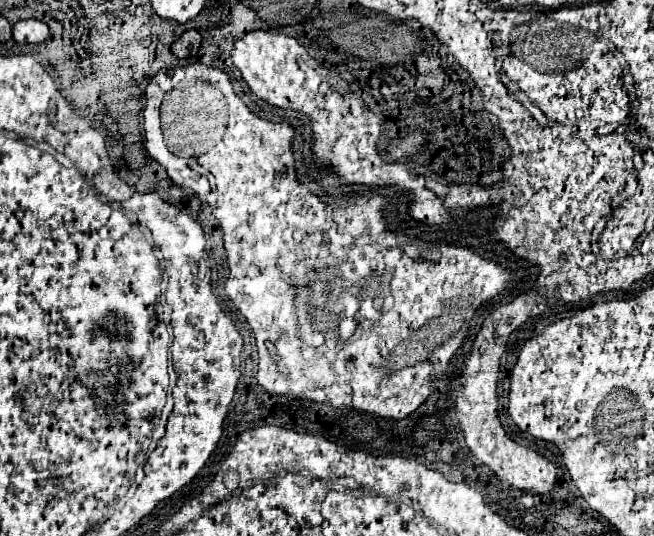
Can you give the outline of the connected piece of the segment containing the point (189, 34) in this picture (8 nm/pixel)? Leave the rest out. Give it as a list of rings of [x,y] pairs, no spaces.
[[[187,30],[179,40],[173,42],[173,54],[177,58],[191,58],[199,52],[201,34],[197,30]]]

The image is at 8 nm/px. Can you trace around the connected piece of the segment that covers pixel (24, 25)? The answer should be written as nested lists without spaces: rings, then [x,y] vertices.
[[[23,20],[13,26],[13,38],[15,42],[29,42],[29,44],[41,44],[49,38],[49,26],[39,20]]]

